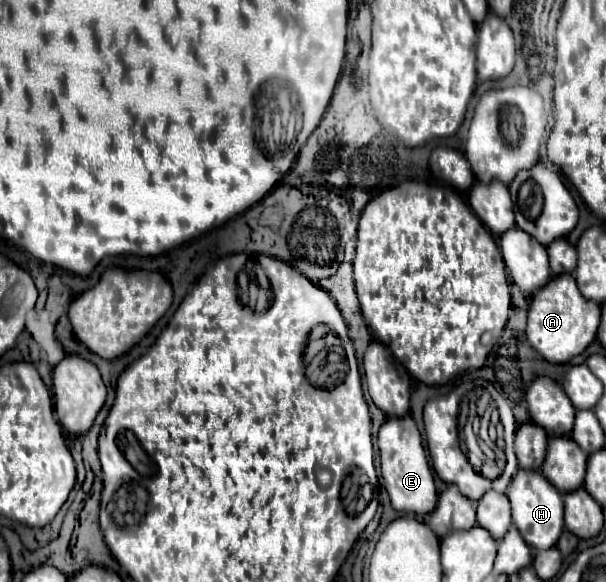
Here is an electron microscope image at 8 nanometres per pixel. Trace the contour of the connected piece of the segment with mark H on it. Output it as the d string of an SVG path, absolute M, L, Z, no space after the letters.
M520 468L516 472L516 476L512 478L512 484L508 486L506 496L512 504L512 522L520 530L526 544L532 548L538 548L538 550L556 546L556 542L562 534L562 528L564 528L562 494L558 494L558 490L554 490L554 486L550 486L550 482L546 482L546 478L542 478L542 472Z

